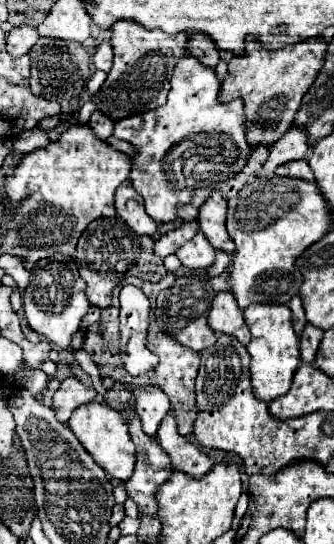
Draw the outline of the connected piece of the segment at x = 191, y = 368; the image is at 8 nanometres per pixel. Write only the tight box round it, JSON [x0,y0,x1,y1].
[129,335,199,437]

